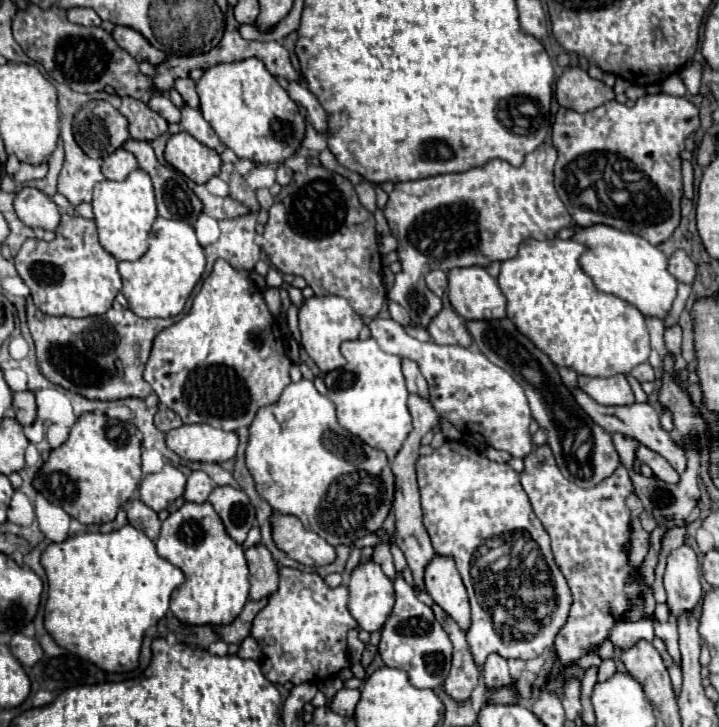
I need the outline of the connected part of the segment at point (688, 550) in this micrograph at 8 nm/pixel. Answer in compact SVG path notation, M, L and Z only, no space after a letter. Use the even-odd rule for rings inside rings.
M691 546L673 550L665 568L665 590L669 612L679 618L681 612L693 612L703 598L701 588L701 564L697 552Z

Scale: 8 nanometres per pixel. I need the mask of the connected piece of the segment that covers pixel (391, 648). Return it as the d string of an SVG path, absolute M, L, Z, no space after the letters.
M391 546L391 552L393 552L395 568L397 568L397 576L393 580L397 602L395 602L393 614L387 618L387 622L381 630L379 654L385 662L385 666L405 670L415 688L437 688L445 682L445 678L449 674L453 644L451 644L447 632L435 620L433 610L429 606L425 606L421 600L417 600L411 586L403 580L401 572L407 568L407 560L405 560L403 552L397 546Z

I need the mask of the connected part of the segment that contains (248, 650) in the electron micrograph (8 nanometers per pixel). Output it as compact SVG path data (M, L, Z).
M251 636L241 642L241 648L239 648L237 654L239 654L241 658L249 658L249 660L255 660L255 662L261 660L261 648L259 648L259 644L257 644Z

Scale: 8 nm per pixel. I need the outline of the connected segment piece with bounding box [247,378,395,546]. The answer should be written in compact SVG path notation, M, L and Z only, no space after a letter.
M305 378L291 382L277 404L265 406L257 412L249 426L247 468L255 480L257 492L273 510L297 516L305 528L325 538L331 546L341 546L343 536L335 532L335 524L329 524L329 520L323 518L323 502L329 486L339 476L357 472L363 478L373 480L373 500L361 498L361 504L353 504L353 510L357 508L353 524L383 524L389 508L393 508L395 476L385 452L367 446L361 438L341 428L331 398L319 394L313 382Z

